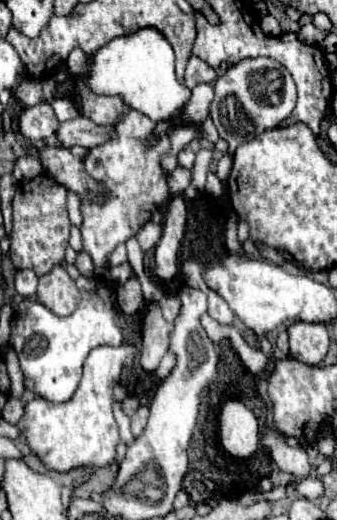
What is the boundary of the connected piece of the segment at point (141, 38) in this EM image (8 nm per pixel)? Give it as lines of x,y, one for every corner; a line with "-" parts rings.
144,28
132,36
114,38
110,44
98,50
92,64
88,64
88,58
80,48
74,48
68,54
66,64
70,74
88,78
88,86
92,92
104,96
122,96
126,104
146,114
154,122
178,116
182,104
190,98
190,90
180,84
174,74
174,50
154,28

